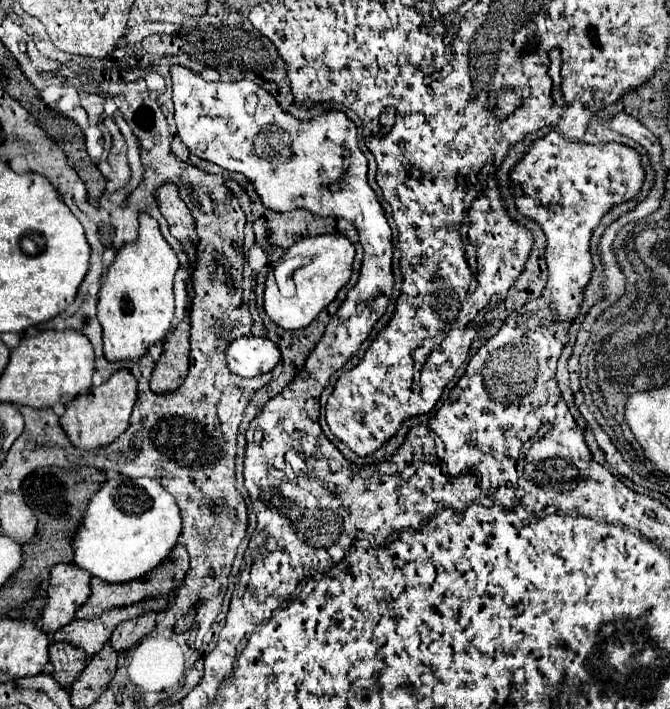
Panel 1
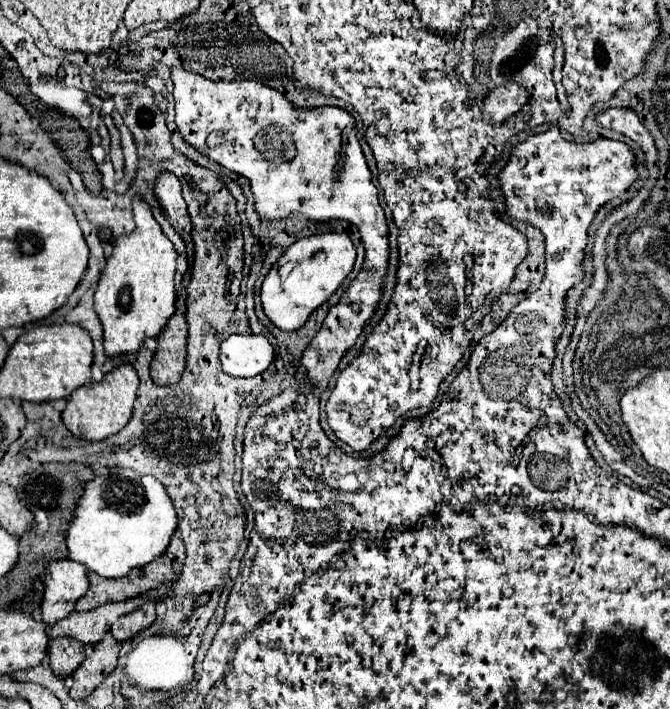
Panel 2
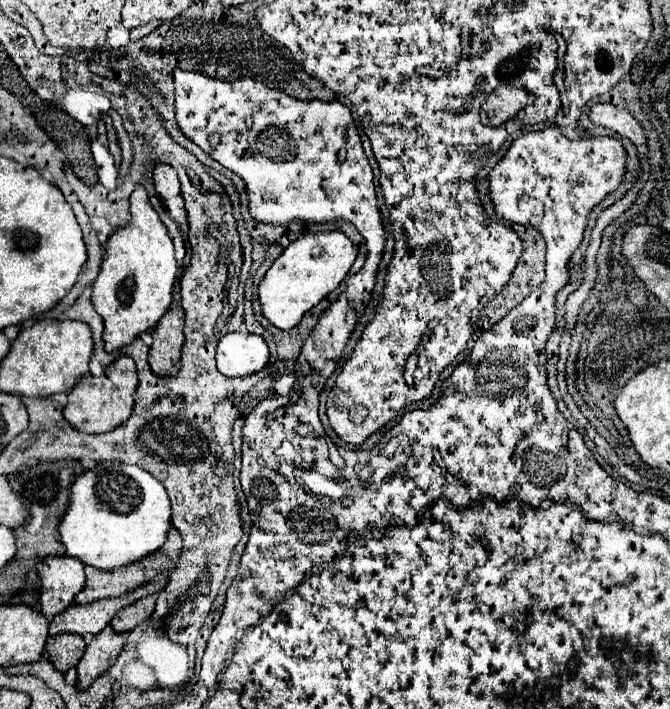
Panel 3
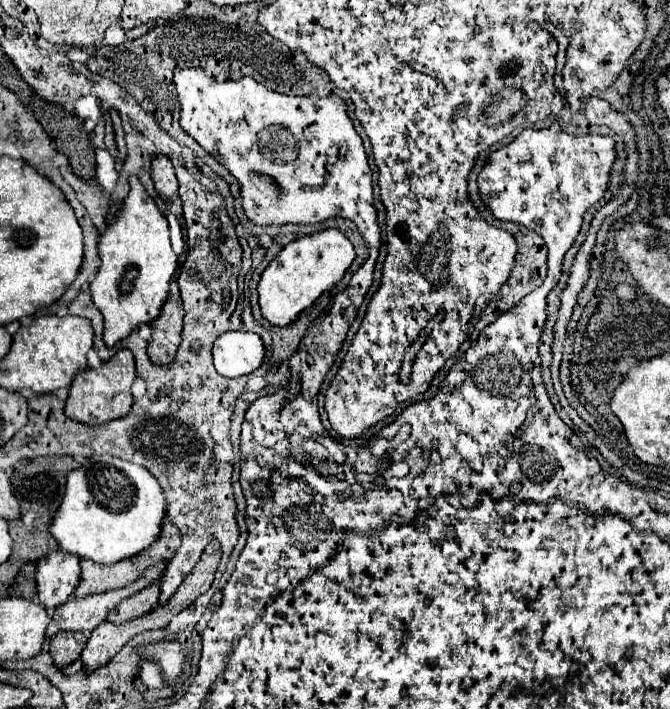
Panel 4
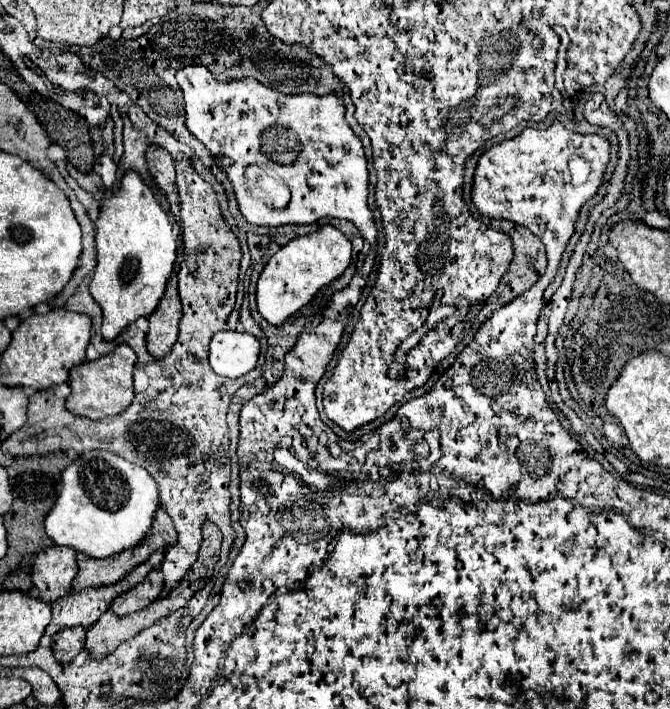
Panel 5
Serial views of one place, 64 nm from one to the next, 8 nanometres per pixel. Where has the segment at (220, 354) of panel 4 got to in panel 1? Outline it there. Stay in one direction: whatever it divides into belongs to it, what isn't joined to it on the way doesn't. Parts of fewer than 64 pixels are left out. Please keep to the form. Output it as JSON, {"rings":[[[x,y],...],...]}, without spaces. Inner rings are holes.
{"rings":[[[244,336],[236,338],[226,348],[226,364],[232,374],[252,378],[270,372],[280,360],[278,346],[268,338]]]}

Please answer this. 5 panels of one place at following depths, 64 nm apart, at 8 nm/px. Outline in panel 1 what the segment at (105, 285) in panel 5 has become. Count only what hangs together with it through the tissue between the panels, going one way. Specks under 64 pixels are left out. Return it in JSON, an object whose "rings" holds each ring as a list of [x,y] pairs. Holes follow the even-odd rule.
{"rings":[[[140,212],[140,232],[136,244],[124,244],[116,250],[98,292],[98,320],[104,328],[106,360],[136,360],[146,354],[150,344],[164,340],[174,320],[172,280],[178,268],[178,256],[162,238],[158,222]]]}

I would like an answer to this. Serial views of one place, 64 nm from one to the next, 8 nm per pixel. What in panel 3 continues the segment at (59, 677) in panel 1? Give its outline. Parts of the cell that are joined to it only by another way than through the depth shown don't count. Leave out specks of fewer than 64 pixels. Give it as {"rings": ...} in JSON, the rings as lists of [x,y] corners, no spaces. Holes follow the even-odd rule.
{"rings":[[[72,634],[54,636],[48,644],[48,656],[56,670],[66,672],[68,668],[76,666],[84,654],[84,638]]]}

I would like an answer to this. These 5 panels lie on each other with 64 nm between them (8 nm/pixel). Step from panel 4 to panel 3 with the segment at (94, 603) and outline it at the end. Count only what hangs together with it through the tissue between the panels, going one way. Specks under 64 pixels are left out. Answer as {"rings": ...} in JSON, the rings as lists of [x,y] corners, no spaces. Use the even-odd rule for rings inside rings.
{"rings":[[[160,572],[160,576],[156,576],[156,580],[144,584],[132,592],[126,592],[120,598],[98,600],[96,604],[76,604],[74,602],[60,616],[52,618],[50,632],[74,632],[80,636],[94,636],[112,620],[112,616],[120,608],[124,608],[140,598],[146,598],[148,594],[160,592],[166,586],[166,582],[168,582],[168,574]]]}

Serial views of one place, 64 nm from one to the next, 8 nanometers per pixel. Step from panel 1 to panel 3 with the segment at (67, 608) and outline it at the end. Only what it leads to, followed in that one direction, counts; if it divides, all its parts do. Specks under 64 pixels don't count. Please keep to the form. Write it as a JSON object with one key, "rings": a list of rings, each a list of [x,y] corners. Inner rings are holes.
{"rings":[[[46,556],[40,562],[40,606],[46,618],[66,610],[84,588],[84,564],[72,556]]]}

